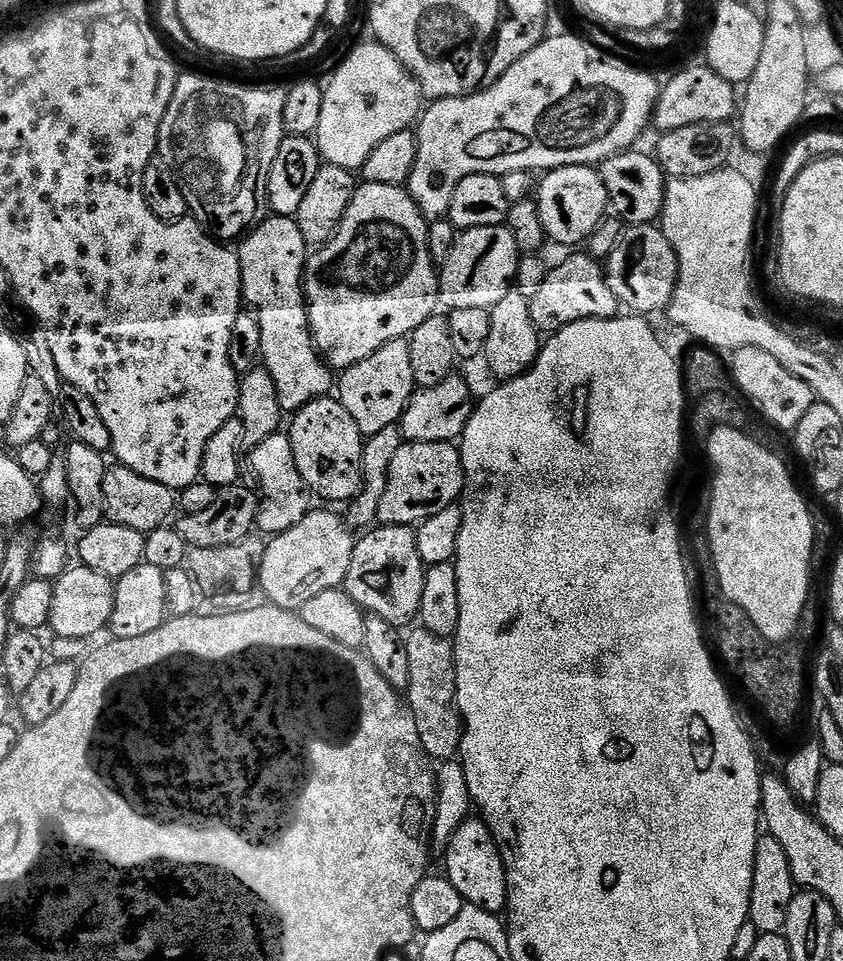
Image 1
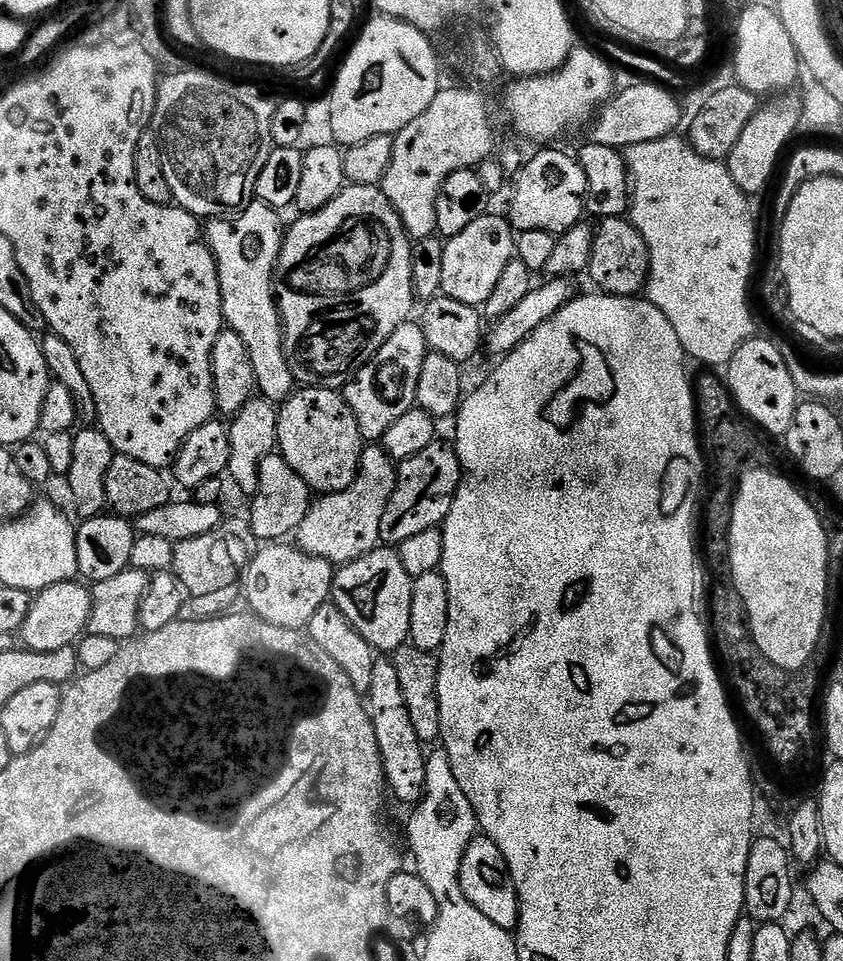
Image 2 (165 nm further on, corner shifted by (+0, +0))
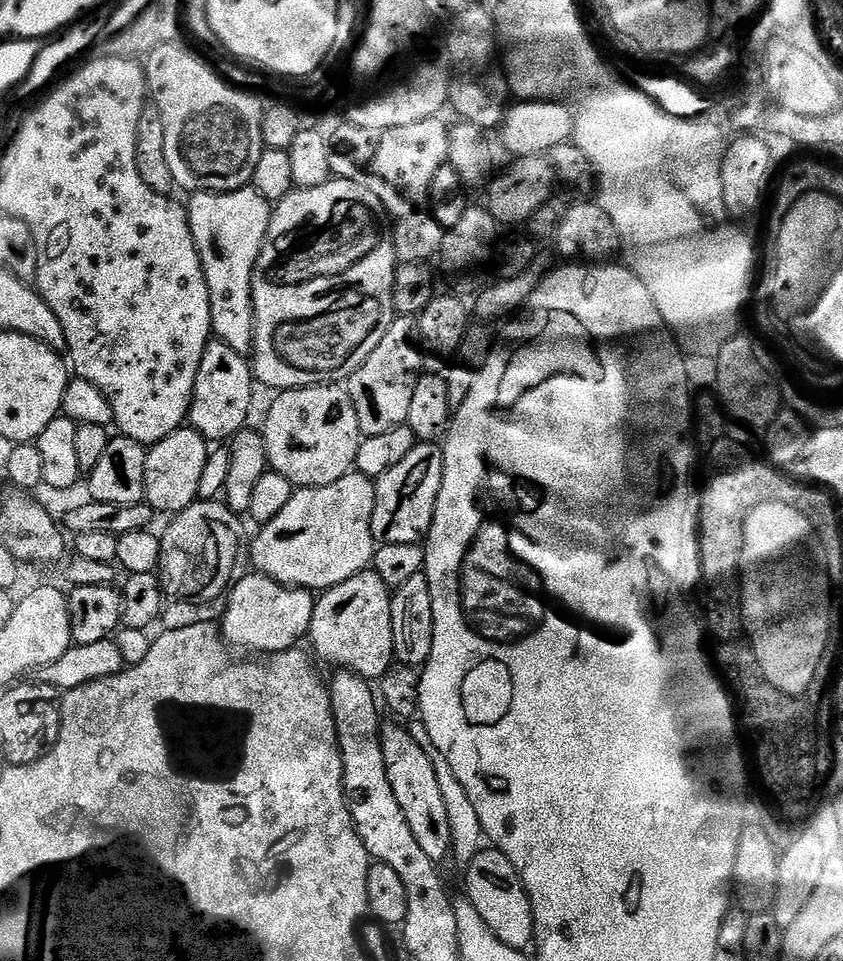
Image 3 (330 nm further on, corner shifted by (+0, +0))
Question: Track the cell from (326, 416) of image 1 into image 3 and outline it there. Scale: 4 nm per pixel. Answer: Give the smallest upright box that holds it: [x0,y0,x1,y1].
[262,384,362,488]

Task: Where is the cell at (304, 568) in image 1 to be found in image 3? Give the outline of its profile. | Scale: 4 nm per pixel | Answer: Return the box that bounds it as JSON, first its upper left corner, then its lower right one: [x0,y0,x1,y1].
[222,571,316,654]

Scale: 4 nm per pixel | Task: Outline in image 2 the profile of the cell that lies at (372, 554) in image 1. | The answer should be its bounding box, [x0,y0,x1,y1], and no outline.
[330,546,413,654]

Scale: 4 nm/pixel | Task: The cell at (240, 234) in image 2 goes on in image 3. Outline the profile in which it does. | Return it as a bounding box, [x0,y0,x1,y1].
[187,186,273,356]

